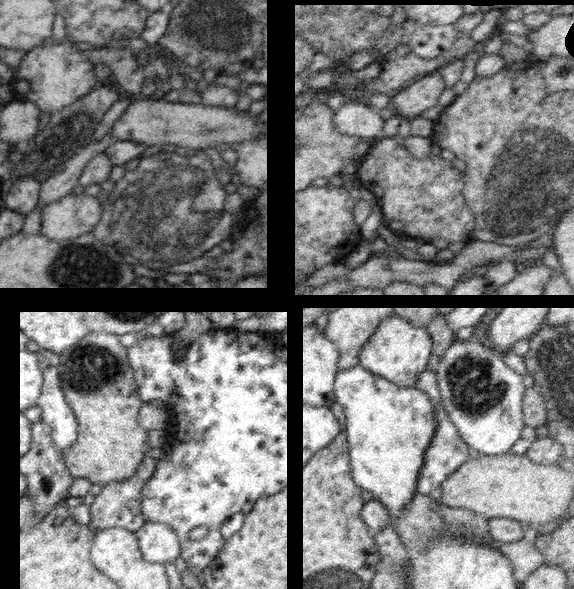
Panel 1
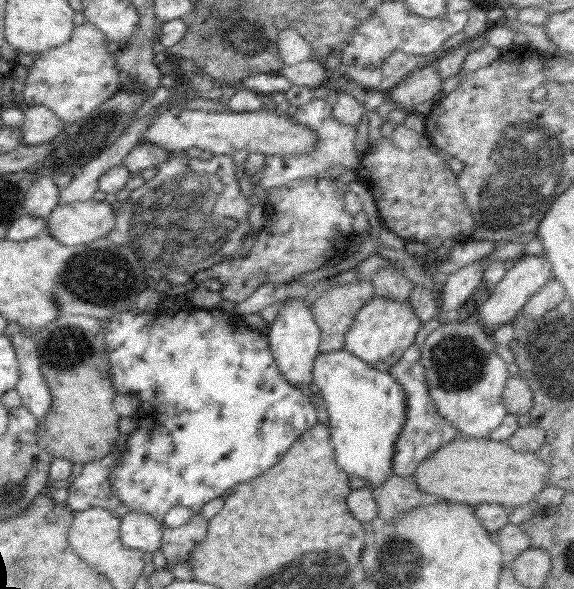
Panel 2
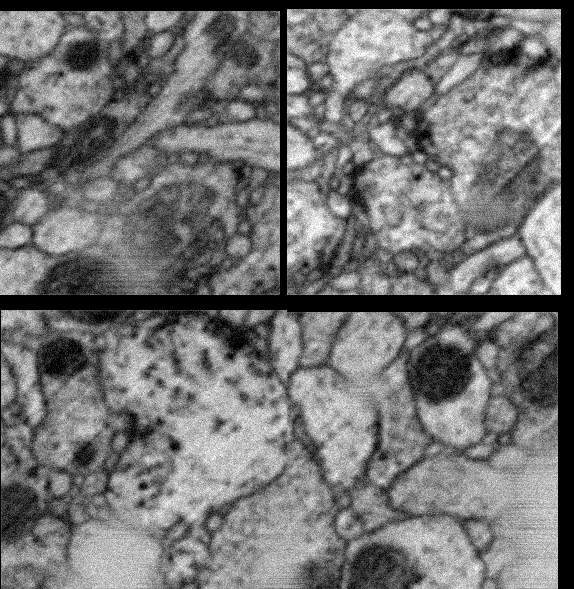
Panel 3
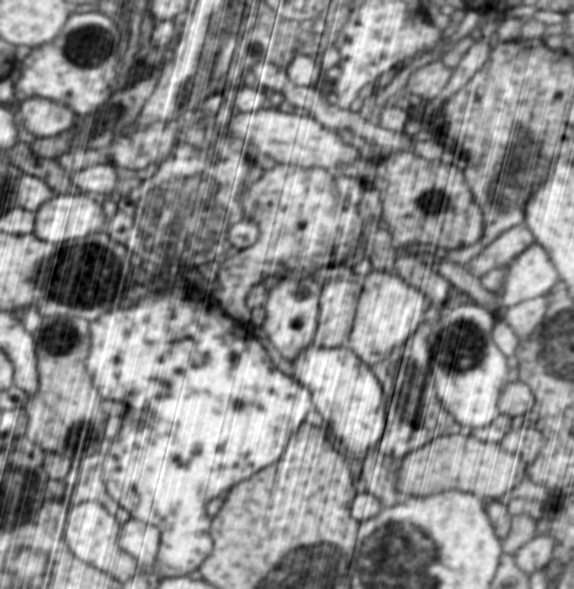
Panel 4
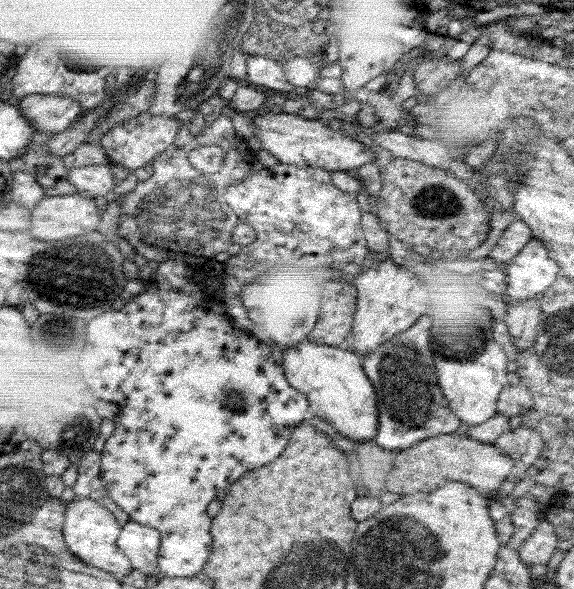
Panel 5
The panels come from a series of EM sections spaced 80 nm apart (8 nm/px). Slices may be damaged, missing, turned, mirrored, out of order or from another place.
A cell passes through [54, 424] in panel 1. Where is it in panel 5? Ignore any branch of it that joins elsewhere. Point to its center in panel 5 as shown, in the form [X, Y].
[5, 328]

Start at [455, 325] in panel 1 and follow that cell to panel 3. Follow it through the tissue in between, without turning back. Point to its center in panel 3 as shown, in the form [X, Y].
[489, 261]

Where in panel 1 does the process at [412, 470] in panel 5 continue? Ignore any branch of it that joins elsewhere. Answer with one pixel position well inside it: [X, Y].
[511, 486]

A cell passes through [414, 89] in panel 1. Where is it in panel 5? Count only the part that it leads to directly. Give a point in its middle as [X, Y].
[432, 76]

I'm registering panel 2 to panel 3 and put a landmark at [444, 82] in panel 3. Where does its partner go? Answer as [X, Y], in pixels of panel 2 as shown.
[457, 74]

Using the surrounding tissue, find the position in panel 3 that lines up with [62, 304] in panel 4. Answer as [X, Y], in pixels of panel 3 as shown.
[63, 319]

